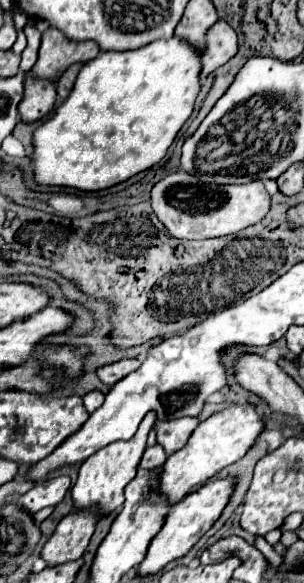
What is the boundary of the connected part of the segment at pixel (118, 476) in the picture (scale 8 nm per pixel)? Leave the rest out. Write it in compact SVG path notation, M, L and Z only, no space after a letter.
M150 412L142 424L140 430L136 432L136 436L128 442L112 442L108 446L104 446L104 450L98 450L96 454L92 454L78 472L78 480L72 486L72 500L74 500L74 510L90 510L94 508L98 512L98 516L108 516L110 512L114 512L116 508L120 508L124 504L124 486L136 476L136 468L138 462L146 450L146 436L152 428L154 422L154 414Z

